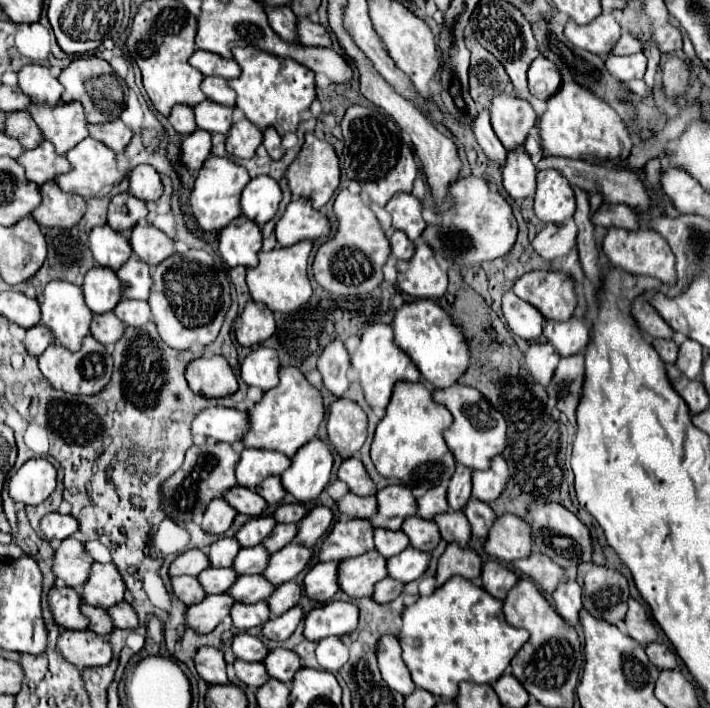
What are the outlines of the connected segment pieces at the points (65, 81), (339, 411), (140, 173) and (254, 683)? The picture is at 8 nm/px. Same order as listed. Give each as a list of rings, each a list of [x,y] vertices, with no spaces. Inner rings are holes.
[[[94,55],[72,59],[72,63],[66,69],[62,69],[58,81],[64,85],[62,101],[80,101],[88,123],[106,123],[120,117],[124,109],[124,87],[120,85],[120,79],[114,75],[114,69],[108,61]]]
[[[336,399],[328,407],[328,439],[342,459],[348,459],[360,451],[366,441],[366,415],[350,399]]]
[[[138,165],[130,171],[130,193],[142,201],[154,201],[162,195],[160,175],[152,165]]]
[[[234,661],[234,671],[236,671],[236,677],[248,687],[260,687],[268,681],[268,673],[262,663]]]

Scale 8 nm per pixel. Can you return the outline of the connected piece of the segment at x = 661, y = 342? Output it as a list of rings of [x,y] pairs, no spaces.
[[[654,339],[652,347],[658,351],[660,359],[664,363],[674,363],[676,355],[678,355],[678,345],[672,343],[672,339]]]

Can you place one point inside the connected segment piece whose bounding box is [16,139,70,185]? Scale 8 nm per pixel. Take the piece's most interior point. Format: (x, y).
(41, 163)

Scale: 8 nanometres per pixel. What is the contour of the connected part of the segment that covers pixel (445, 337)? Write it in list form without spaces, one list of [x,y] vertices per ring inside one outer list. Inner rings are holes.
[[[418,299],[404,303],[394,313],[392,331],[394,331],[394,343],[412,359],[412,363],[418,367],[422,377],[432,387],[446,389],[452,383],[456,383],[458,377],[468,369],[470,353],[464,335],[456,325],[452,325],[446,311],[438,307],[434,301]]]

